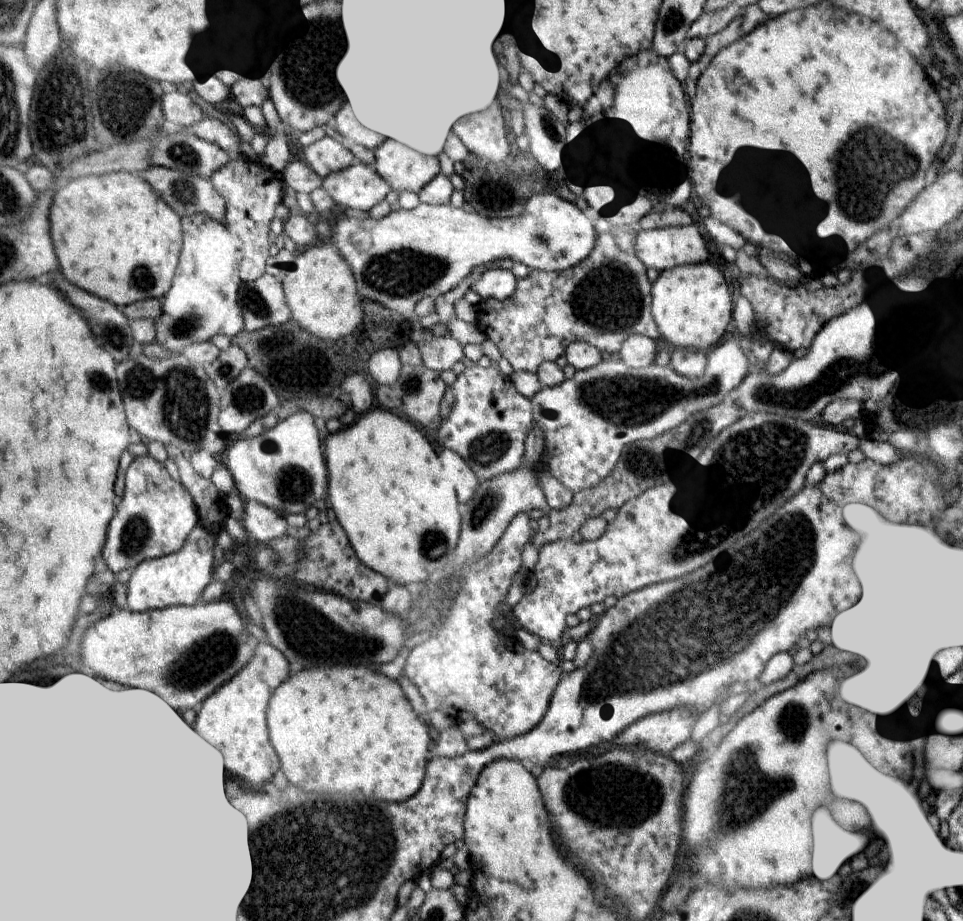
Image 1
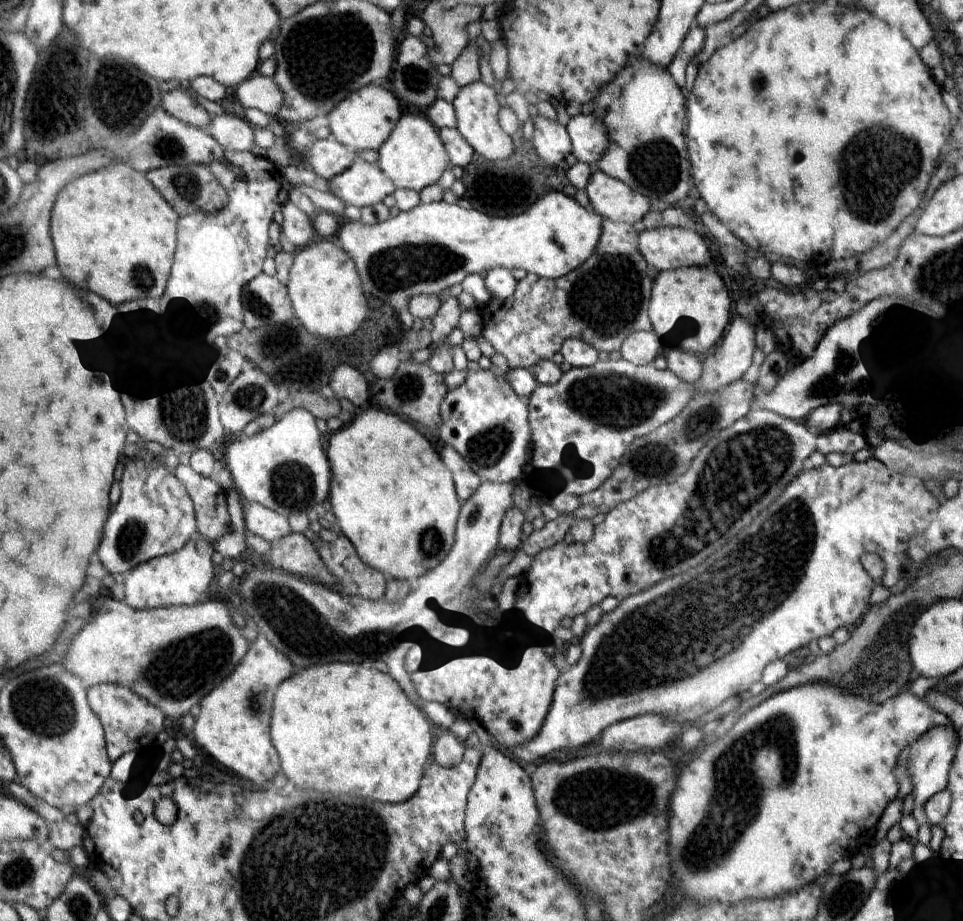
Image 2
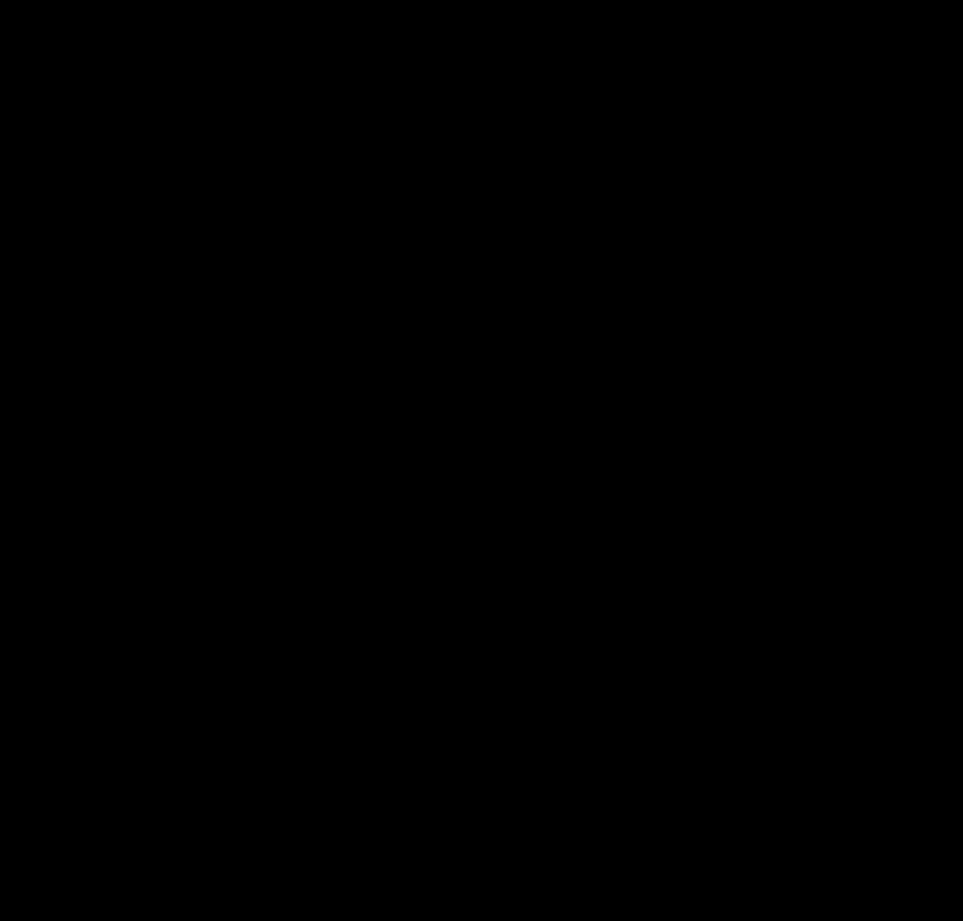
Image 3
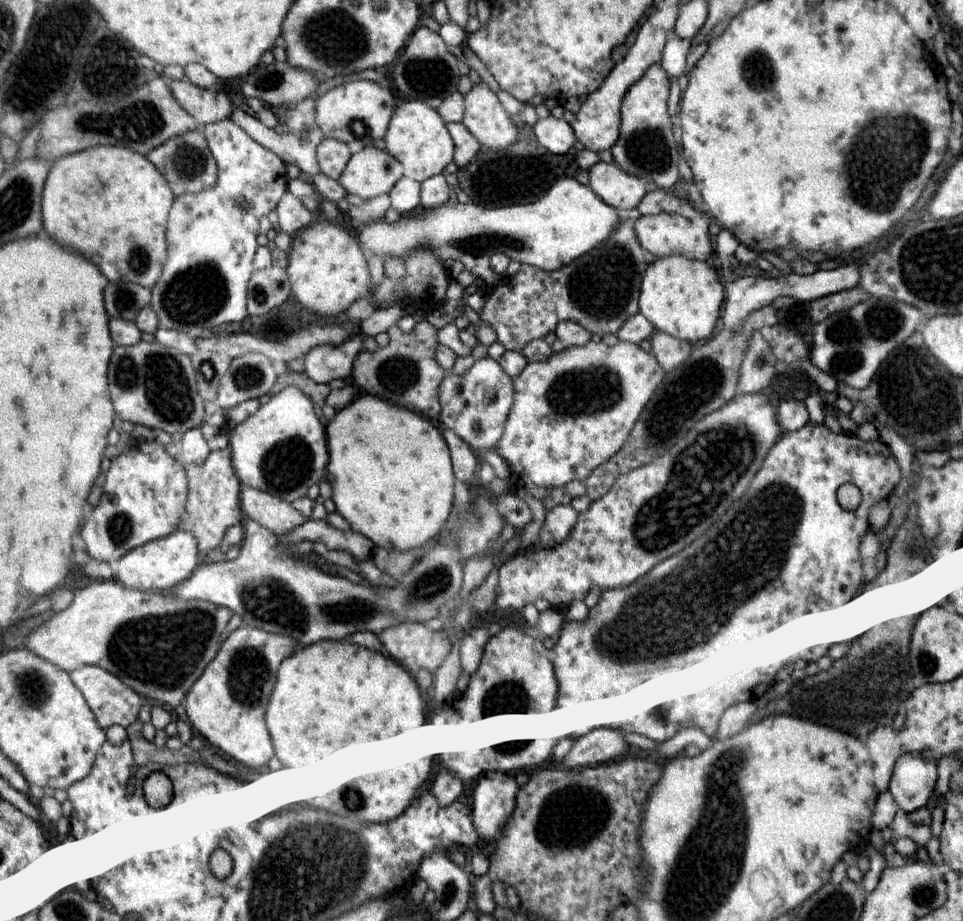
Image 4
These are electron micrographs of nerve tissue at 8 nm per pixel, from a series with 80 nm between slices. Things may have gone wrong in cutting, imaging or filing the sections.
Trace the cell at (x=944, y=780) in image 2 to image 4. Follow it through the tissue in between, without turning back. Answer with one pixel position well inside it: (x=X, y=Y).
(x=913, y=786)

